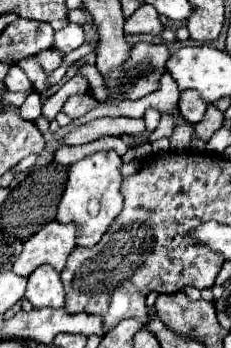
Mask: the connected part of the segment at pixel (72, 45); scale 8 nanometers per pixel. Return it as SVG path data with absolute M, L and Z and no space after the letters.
M69 24L65 28L61 28L55 38L61 38L61 54L69 54L71 50L79 48L83 42L85 42L85 36L83 36L83 26L81 24Z

